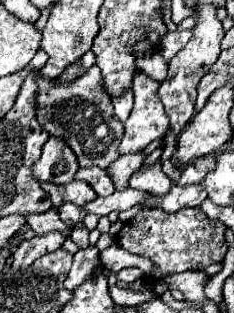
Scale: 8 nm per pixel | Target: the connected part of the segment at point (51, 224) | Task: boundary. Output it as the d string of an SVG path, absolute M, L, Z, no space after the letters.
M51 208L43 214L29 214L29 216L25 216L25 220L35 234L49 234L49 232L55 232L55 230L61 232L63 236L71 234L71 226L59 218L55 208Z

